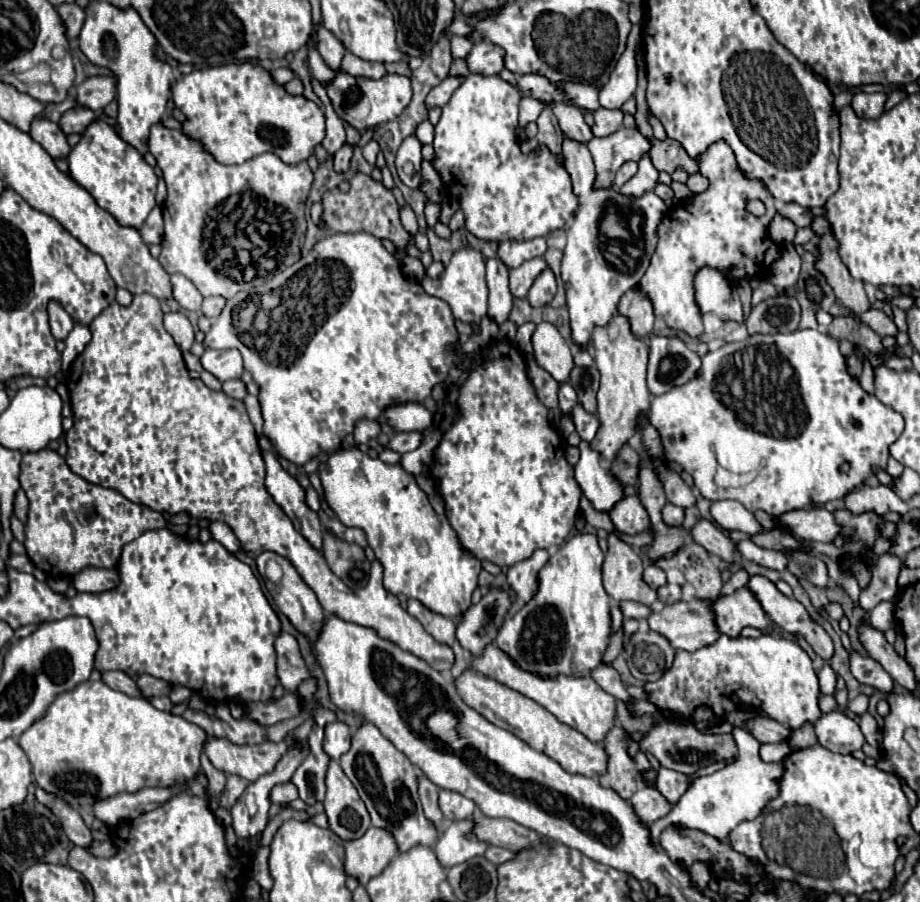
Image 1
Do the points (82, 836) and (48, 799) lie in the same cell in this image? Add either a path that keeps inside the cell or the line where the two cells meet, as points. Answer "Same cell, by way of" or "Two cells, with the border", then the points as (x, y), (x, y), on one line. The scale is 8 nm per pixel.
Same cell, by way of (71, 814)

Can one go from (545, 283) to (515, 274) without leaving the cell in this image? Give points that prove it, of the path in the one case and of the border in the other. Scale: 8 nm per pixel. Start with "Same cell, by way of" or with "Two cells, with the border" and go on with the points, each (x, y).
Two cells, with the border (527, 298), (528, 291), (534, 284), (536, 277), (547, 266)

